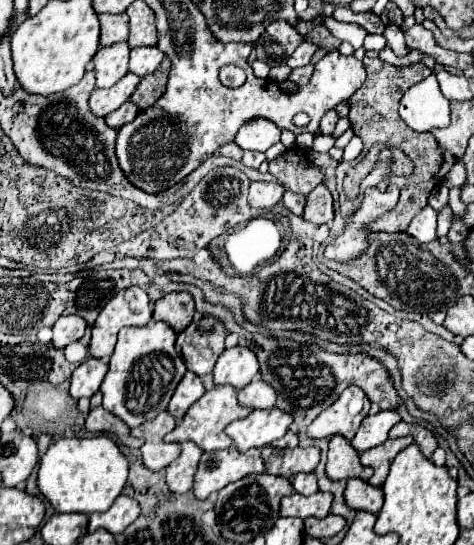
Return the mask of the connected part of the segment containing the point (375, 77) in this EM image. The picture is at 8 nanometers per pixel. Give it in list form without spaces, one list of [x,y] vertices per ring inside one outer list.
[[[366,57],[364,67],[366,67],[366,73],[368,73],[368,79],[348,99],[348,107],[350,107],[348,119],[350,119],[350,127],[352,127],[354,135],[358,135],[364,141],[364,151],[368,151],[374,143],[384,143],[384,145],[390,145],[390,147],[396,147],[396,149],[408,153],[408,157],[414,163],[414,173],[410,177],[406,177],[406,193],[400,193],[400,203],[396,205],[396,209],[392,209],[392,213],[384,215],[384,219],[378,219],[372,225],[372,229],[374,231],[386,231],[386,233],[404,231],[404,227],[412,221],[412,217],[428,205],[430,191],[438,183],[442,183],[444,175],[456,163],[456,157],[450,151],[446,151],[444,147],[440,147],[432,139],[432,135],[412,131],[398,115],[398,103],[400,103],[402,95],[412,85],[420,83],[422,79],[426,79],[432,73],[428,67],[424,67],[422,63],[412,63],[408,67],[394,67],[390,63],[384,63],[380,57],[374,57],[374,59]]]

